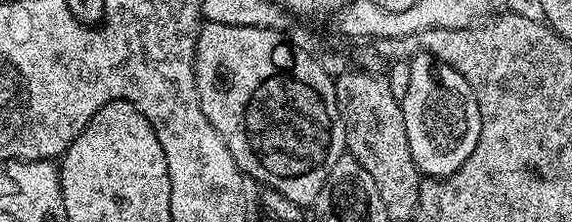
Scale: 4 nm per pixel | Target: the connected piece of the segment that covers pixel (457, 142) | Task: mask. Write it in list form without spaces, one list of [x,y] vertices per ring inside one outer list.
[[[420,53],[408,59],[411,84],[407,88],[407,96],[400,98],[403,124],[407,124],[407,144],[411,144],[411,156],[417,169],[430,179],[444,180],[450,178],[467,161],[471,152],[475,152],[475,144],[479,144],[481,113],[471,84],[459,76],[456,68],[448,66],[446,62],[438,62],[433,54]]]

